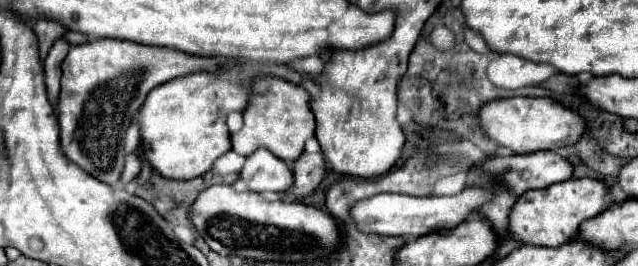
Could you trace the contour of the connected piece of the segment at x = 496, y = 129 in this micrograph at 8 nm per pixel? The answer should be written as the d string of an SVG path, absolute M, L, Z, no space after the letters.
M499 98L483 104L477 112L477 122L487 138L499 146L507 146L515 154L531 154L539 150L553 150L555 146L575 144L587 130L587 124L579 114L563 108L551 98Z

